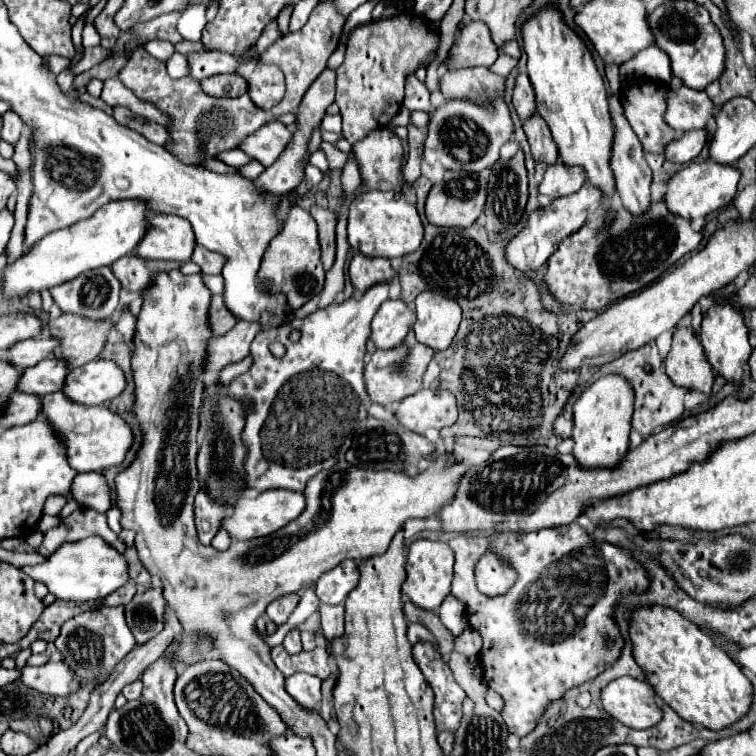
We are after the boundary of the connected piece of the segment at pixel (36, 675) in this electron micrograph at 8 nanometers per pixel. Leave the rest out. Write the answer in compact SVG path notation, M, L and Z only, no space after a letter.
M51 660L45 666L25 666L21 680L23 684L39 692L47 692L53 696L67 696L71 694L69 682L73 682L73 676L61 660Z

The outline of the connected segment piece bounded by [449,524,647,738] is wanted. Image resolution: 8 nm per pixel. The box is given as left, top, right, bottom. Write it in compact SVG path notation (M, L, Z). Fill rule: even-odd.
M579 524L525 534L505 532L488 537L459 534L449 540L449 546L451 550L455 548L453 596L465 604L471 628L483 638L483 648L479 652L483 680L503 698L505 706L501 716L509 732L523 738L537 726L541 714L555 700L563 698L563 694L573 686L595 678L599 672L603 672L603 668L619 658L623 638L615 624L613 610L623 594L639 594L647 590L647 572L643 572L643 566L631 554L623 554L621 548L613 544L593 540ZM490 545L517 572L517 582L501 596L485 596L475 584L475 564Z

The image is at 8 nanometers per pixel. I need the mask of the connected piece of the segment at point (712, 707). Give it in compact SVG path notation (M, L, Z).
M661 604L641 606L633 610L629 618L629 638L633 644L633 658L643 670L645 680L651 684L655 694L687 722L711 730L721 730L747 714L753 696L751 682L743 676L741 668L715 644L715 640L707 636L707 632L703 632L691 620L683 618L677 610Z

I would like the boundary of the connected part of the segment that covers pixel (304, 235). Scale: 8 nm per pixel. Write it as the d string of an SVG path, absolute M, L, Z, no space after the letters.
M293 206L289 210L283 232L279 232L279 236L269 244L267 256L263 256L263 268L259 270L258 276L271 284L271 292L283 292L291 308L295 310L323 290L325 268L321 262L321 248L317 242L317 224L307 210L299 206Z

